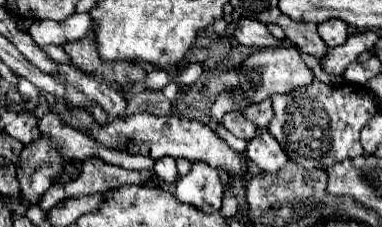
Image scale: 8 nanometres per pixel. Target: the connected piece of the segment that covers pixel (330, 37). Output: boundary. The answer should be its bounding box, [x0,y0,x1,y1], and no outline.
[319,20,349,48]

